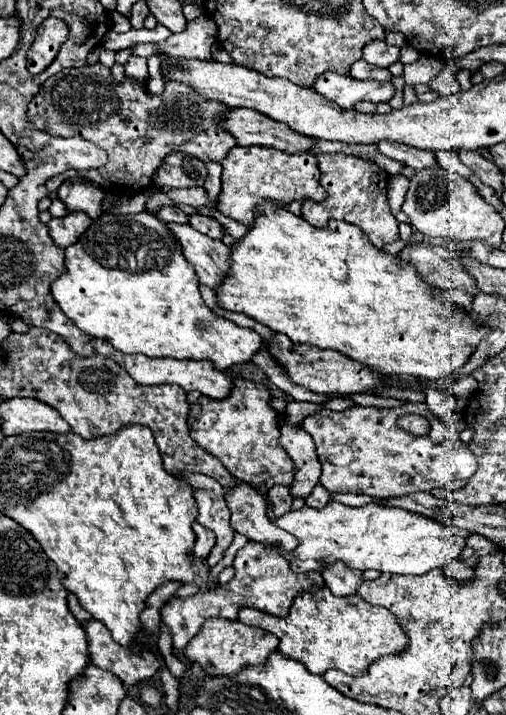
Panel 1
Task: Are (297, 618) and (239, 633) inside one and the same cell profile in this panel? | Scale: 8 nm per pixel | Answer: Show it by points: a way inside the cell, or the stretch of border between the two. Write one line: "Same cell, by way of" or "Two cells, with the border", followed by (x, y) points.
Two cells, with the border (238, 619), (243, 624), (254, 626), (257, 628), (262, 628), (263, 630), (270, 632), (270, 635), (277, 636), (278, 651)

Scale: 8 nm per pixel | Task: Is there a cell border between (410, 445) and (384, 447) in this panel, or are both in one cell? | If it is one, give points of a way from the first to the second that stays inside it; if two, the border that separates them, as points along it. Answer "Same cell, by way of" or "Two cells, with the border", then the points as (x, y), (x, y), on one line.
Same cell, by way of (399, 448)

